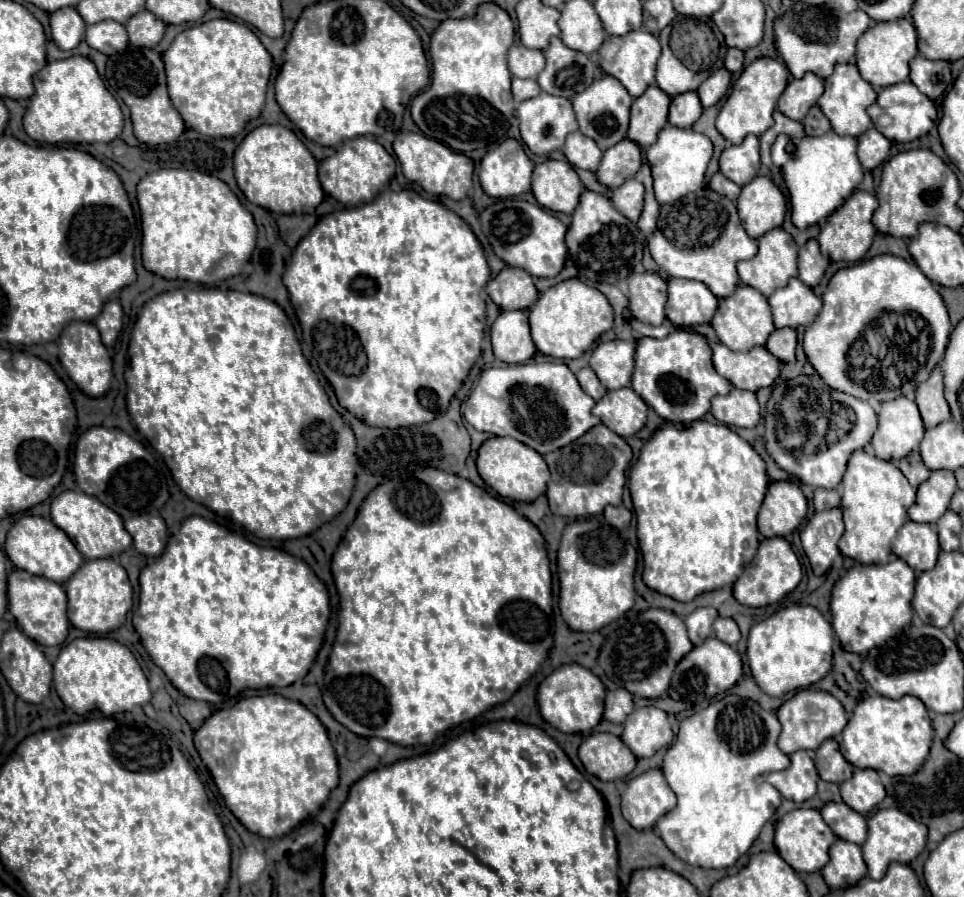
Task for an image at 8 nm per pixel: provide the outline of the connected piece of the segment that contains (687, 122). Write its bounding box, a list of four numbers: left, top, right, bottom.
[668,91,702,129]

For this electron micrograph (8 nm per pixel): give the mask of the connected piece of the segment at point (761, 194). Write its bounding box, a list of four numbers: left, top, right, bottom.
[738,175,786,239]

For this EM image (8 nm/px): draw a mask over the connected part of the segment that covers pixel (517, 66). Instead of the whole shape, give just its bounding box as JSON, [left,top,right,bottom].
[508,45,544,79]

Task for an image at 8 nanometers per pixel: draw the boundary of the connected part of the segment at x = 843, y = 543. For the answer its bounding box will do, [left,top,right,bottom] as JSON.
[838,451,916,565]

